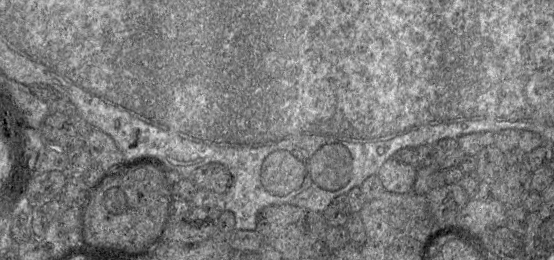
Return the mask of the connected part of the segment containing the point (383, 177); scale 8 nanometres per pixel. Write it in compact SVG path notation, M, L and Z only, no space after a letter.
M394 159L387 160L377 172L385 190L396 194L411 193L416 174L417 167Z

